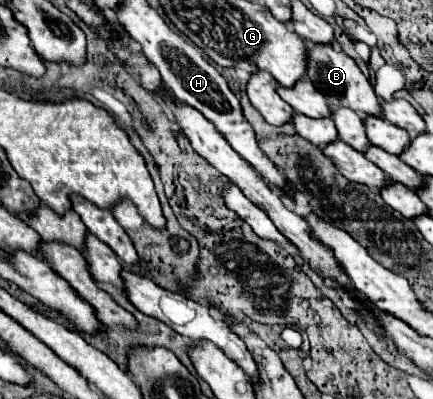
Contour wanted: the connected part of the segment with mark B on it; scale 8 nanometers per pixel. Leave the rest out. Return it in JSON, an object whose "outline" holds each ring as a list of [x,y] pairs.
{"outline":[[[310,44],[306,80],[310,80],[316,86],[316,90],[320,90],[324,94],[330,108],[346,106],[354,112],[364,112],[368,116],[382,116],[382,106],[380,106],[368,78],[358,70],[354,60],[348,58],[344,52],[340,52],[336,46]]]}

